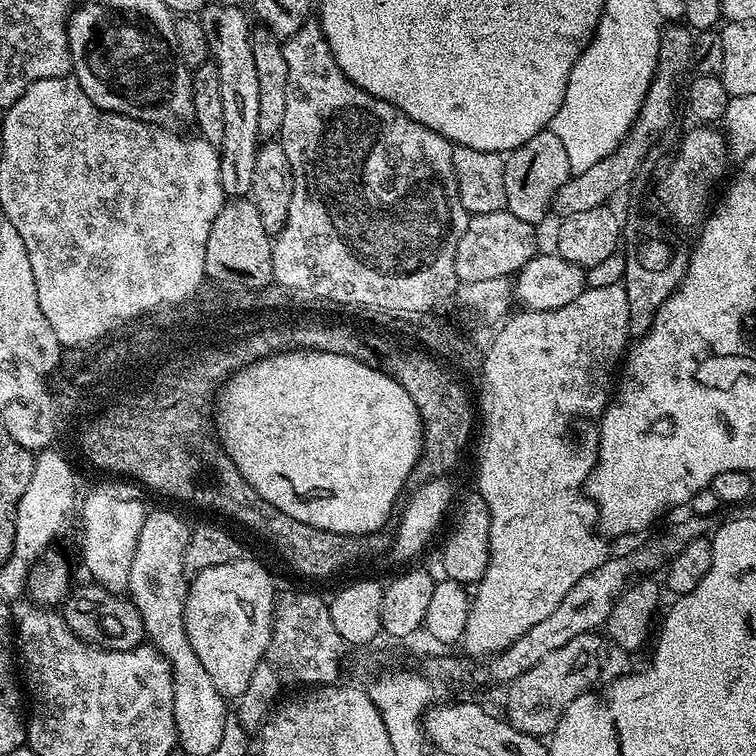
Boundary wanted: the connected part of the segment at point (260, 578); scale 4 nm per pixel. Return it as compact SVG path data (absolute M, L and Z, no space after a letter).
M241 558L232 564L210 566L191 577L184 607L186 638L221 696L239 698L250 686L250 678L270 646L277 599L271 574L256 560Z

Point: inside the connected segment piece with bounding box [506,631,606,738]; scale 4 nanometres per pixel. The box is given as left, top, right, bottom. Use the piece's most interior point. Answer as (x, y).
(537, 699)

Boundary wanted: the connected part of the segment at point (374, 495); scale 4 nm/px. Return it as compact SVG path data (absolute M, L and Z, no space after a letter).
M314 348L280 350L276 355L268 356L263 360L254 360L252 364L247 364L244 368L232 373L223 382L215 397L214 422L215 418L214 432L219 437L224 454L233 460L239 473L262 498L290 518L308 523L309 526L320 531L336 532L342 537L371 536L384 527L400 499L408 476L414 470L424 449L424 428L414 399L406 394L406 390L402 390L402 386L396 379L372 364L363 364L354 358L346 358L342 354L317 352Z

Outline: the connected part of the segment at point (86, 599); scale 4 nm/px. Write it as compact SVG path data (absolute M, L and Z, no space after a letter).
M87 582L81 588L73 587L69 591L66 599L62 604L62 615L68 629L80 640L85 640L87 644L94 644L98 648L106 650L132 650L139 644L145 643L144 623L142 614L133 606L131 599L127 595L119 592L106 590L101 584Z

